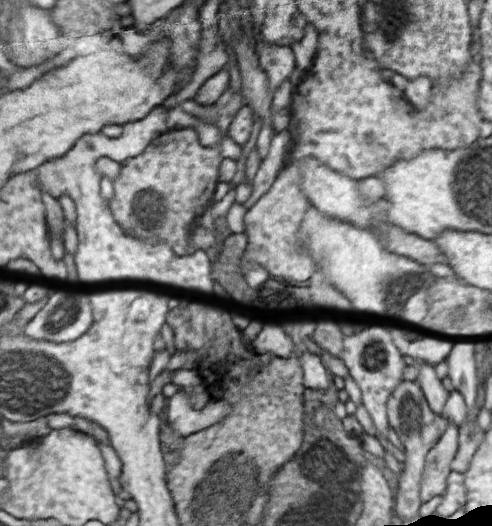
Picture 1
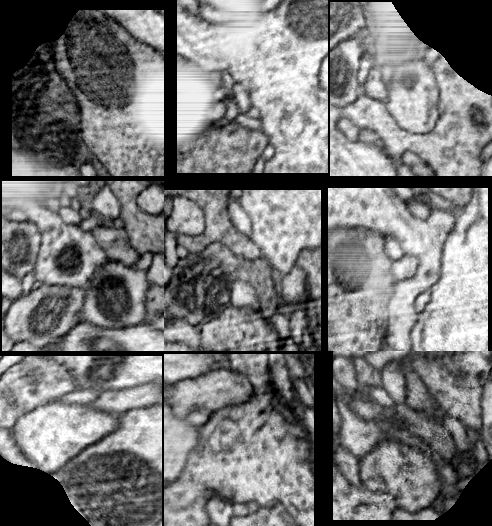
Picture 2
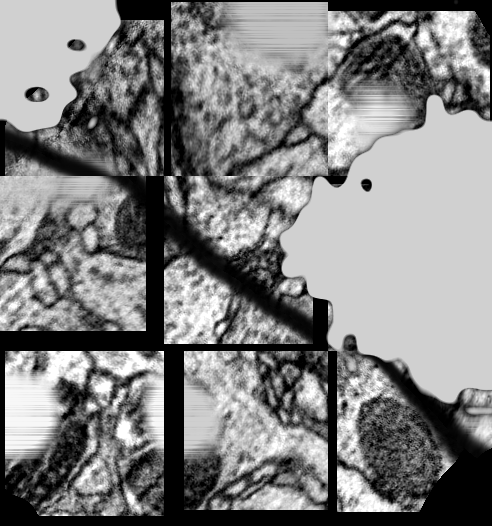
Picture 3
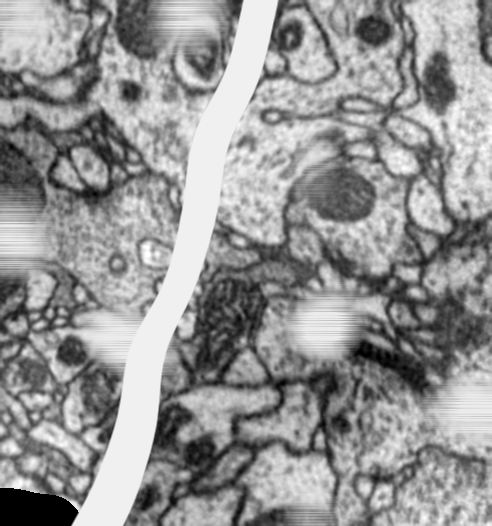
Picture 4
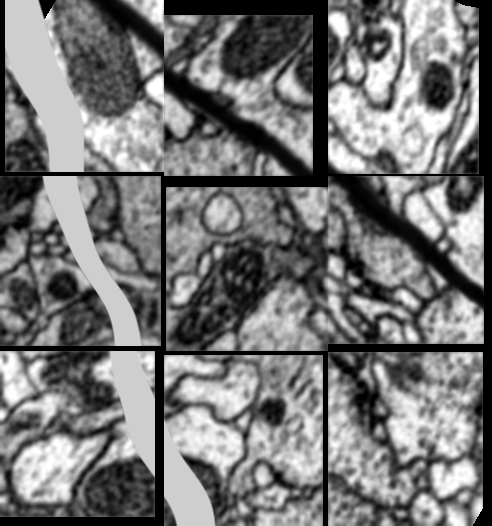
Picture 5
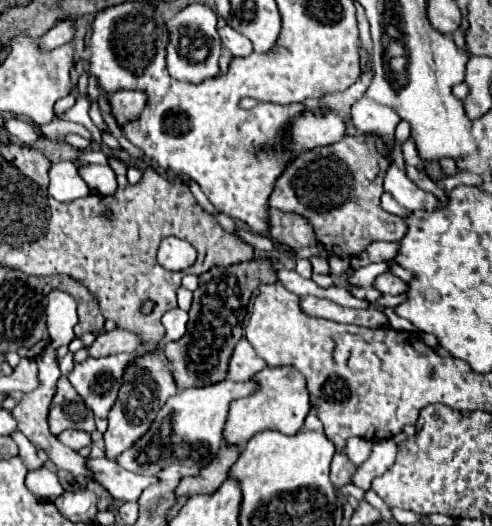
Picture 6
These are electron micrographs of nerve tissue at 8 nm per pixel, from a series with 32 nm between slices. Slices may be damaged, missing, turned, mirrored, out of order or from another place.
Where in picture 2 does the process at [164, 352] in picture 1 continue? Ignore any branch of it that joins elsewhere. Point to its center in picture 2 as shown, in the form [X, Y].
[242, 104]

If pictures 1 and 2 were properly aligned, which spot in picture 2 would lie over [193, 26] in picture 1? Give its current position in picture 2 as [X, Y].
[456, 408]

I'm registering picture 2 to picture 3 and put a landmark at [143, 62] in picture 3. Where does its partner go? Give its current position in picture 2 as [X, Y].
[363, 474]

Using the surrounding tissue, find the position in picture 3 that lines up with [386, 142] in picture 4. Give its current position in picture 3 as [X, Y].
[69, 239]

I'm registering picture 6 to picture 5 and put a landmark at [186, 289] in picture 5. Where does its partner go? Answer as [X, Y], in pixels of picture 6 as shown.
[179, 321]

